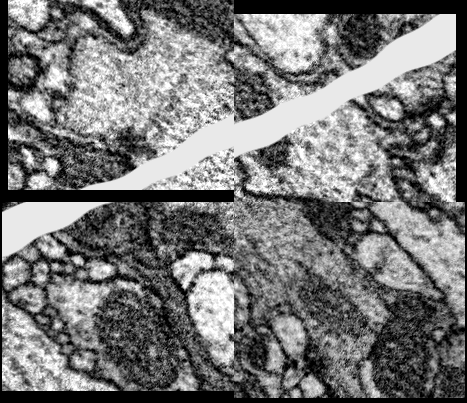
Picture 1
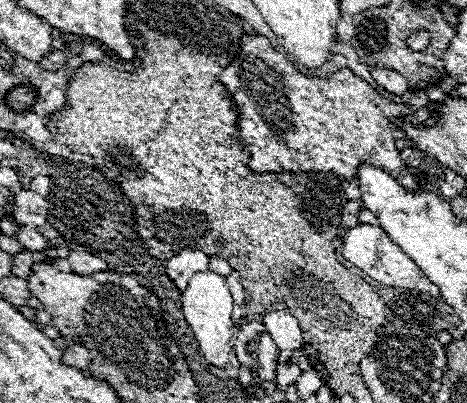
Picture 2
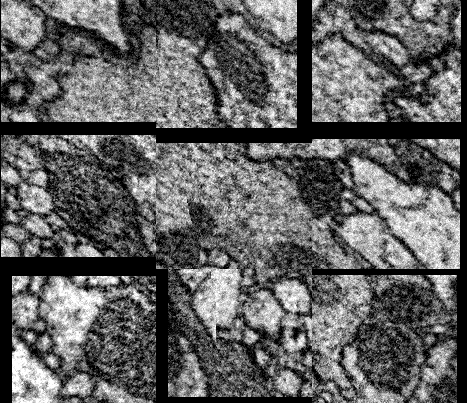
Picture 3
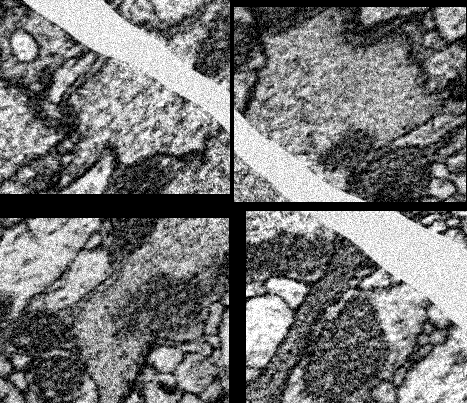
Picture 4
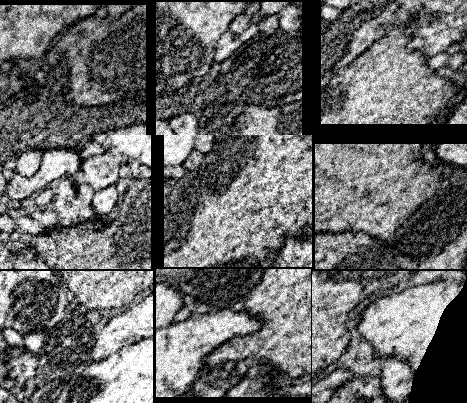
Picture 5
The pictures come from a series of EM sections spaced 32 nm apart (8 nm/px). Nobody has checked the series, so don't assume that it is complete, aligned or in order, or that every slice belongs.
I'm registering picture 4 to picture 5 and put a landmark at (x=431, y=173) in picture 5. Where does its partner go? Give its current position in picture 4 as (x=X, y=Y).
(x=343, y=18)

